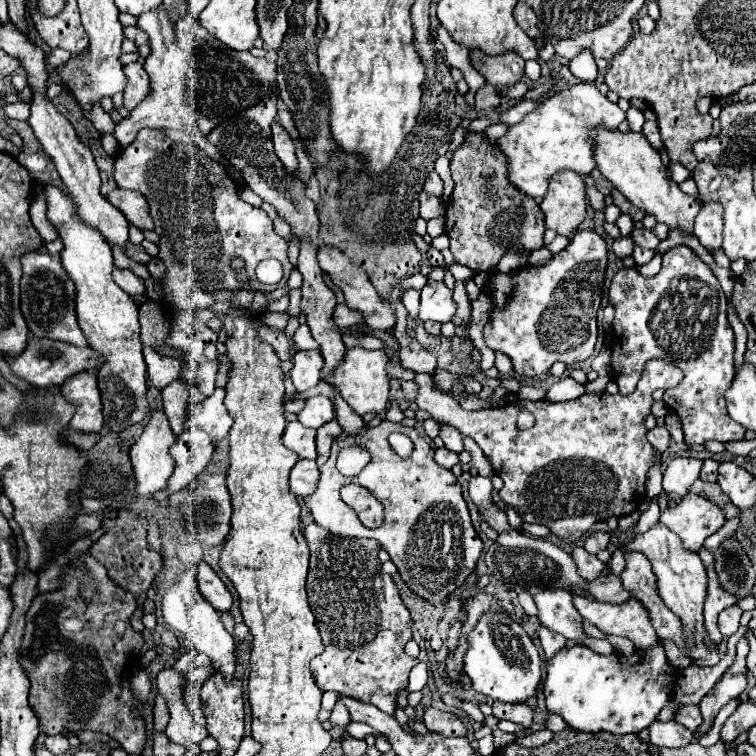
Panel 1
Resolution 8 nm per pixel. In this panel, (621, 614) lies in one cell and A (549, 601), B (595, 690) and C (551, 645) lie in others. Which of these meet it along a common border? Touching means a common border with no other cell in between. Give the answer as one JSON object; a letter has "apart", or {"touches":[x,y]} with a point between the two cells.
{"A":{"touches":[576,607]},"B":{"touches":[648,650]},"C":"apart"}

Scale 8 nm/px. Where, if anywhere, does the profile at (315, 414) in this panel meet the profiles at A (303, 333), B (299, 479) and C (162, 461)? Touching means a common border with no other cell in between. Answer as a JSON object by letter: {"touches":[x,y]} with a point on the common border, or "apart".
{"A":"apart","B":"apart","C":"apart"}

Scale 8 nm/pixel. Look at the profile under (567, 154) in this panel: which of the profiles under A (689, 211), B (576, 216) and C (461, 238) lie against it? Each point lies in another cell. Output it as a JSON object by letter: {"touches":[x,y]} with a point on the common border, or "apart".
{"A":{"touches":[594,140]},"B":{"touches":[558,173]},"C":{"touches":[510,179]}}

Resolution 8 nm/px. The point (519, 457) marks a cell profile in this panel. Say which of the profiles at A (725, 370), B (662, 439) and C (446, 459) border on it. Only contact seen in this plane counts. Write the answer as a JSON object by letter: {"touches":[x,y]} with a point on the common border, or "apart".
{"A":{"touches":[643,370]},"B":{"touches":[649,442]},"C":"apart"}

